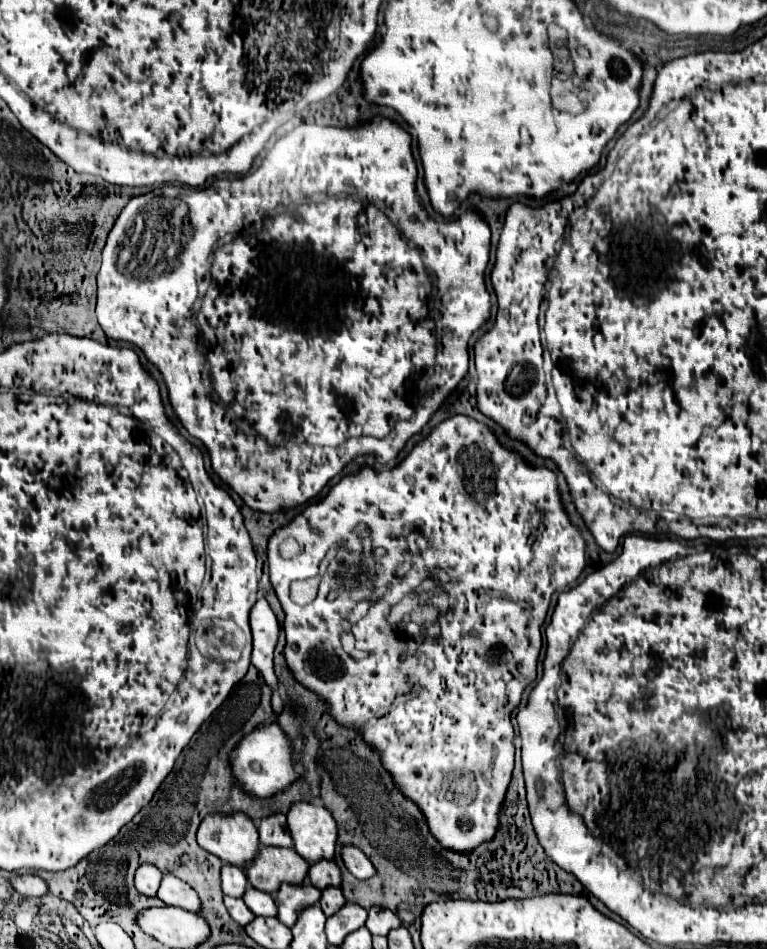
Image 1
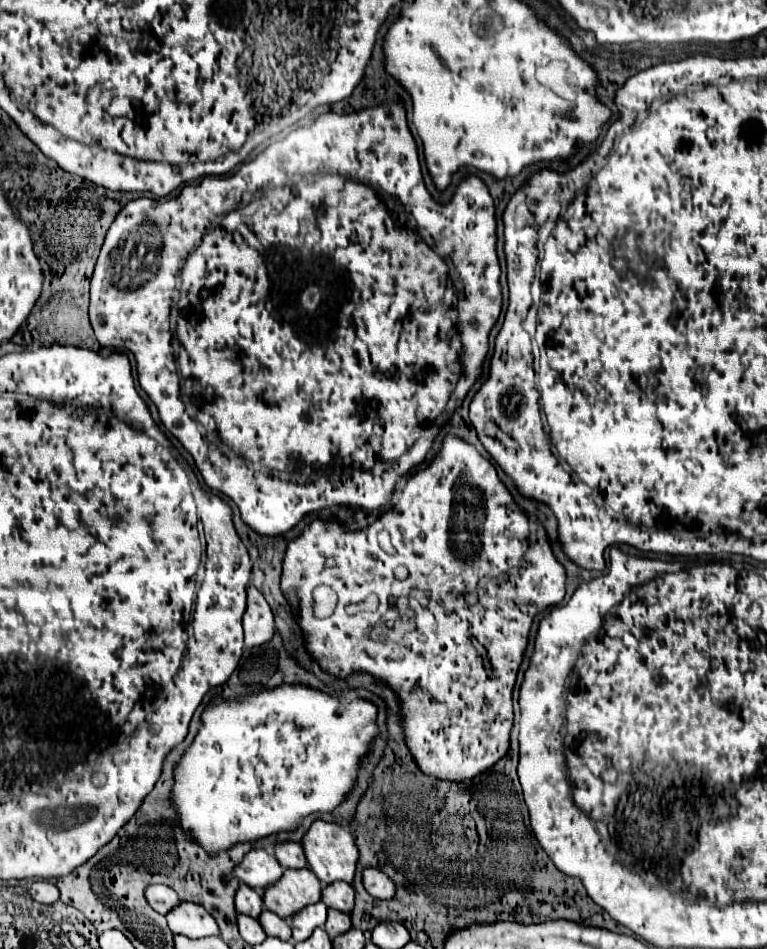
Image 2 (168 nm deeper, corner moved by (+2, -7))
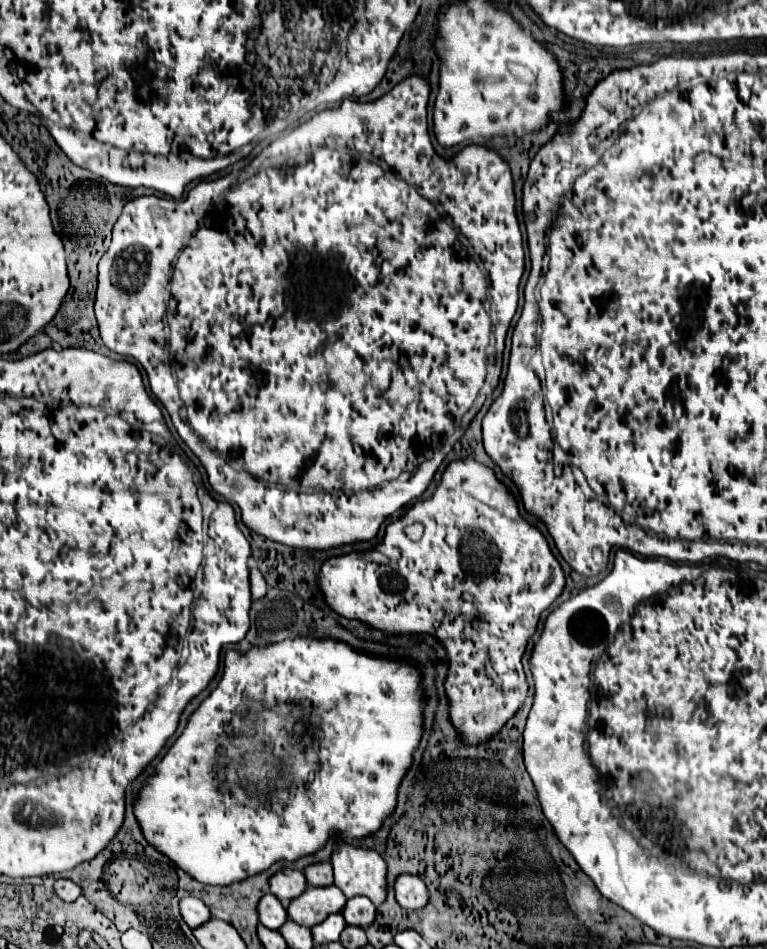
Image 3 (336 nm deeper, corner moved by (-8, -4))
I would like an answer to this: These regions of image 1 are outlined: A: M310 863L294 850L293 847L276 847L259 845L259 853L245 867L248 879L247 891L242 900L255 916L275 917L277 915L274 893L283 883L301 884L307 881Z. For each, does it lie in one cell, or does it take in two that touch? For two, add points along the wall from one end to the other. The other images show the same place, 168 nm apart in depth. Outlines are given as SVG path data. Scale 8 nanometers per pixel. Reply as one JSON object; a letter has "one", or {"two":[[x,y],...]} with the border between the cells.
{"A":{"two":[[248,884],[261,890],[273,894]]}}

